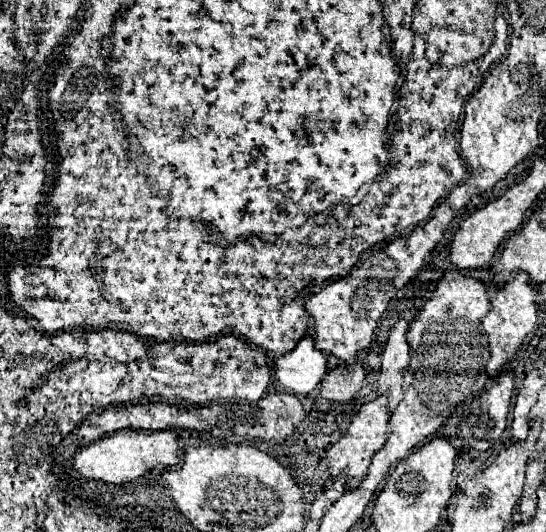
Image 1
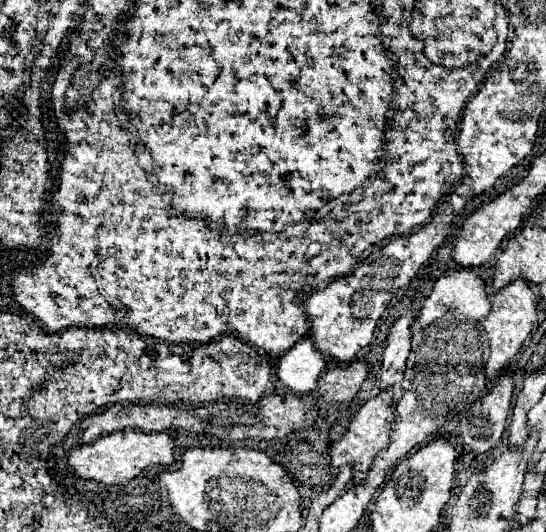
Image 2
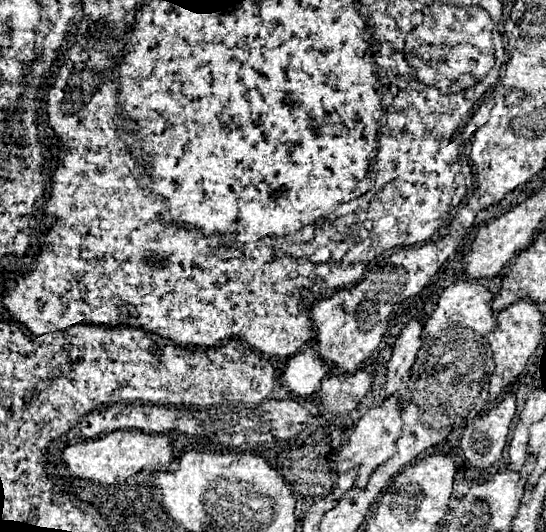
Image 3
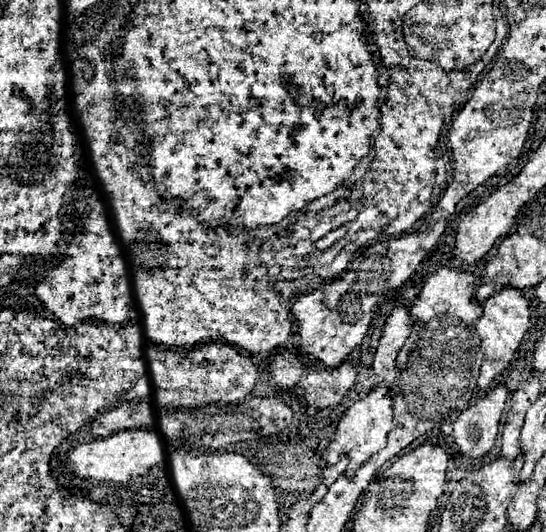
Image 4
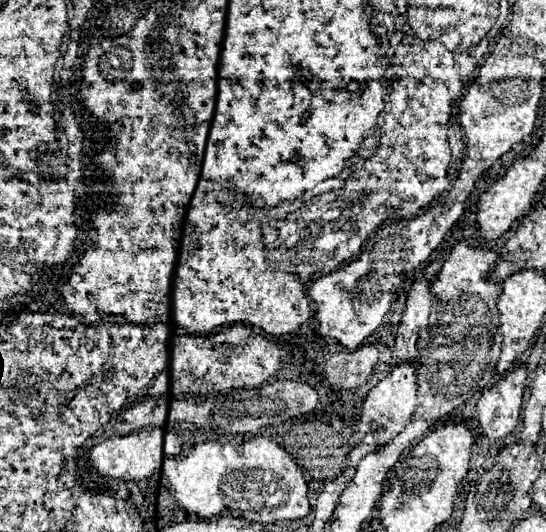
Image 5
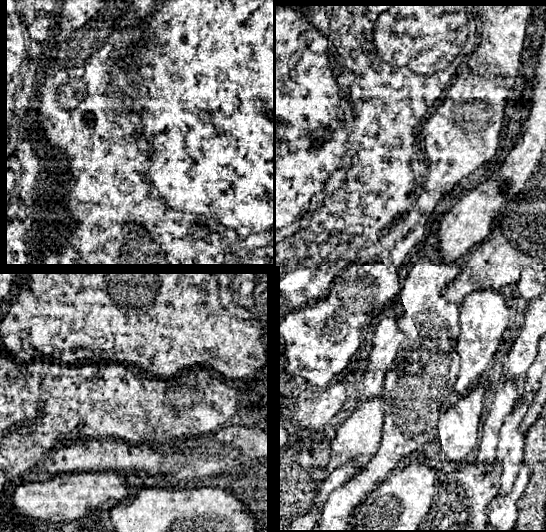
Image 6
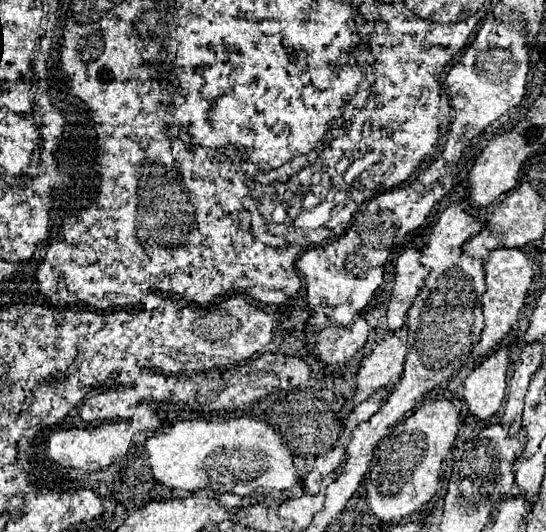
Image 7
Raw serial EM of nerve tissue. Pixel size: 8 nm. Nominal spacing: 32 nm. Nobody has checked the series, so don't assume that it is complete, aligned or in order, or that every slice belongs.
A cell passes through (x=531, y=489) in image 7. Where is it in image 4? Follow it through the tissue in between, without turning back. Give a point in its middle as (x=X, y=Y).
(x=524, y=508)

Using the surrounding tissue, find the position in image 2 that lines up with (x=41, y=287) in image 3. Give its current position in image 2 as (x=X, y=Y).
(x=56, y=279)

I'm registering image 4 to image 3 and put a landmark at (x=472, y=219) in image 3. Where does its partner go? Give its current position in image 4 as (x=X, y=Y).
(x=453, y=207)

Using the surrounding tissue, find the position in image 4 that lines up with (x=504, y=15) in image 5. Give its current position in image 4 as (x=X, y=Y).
(x=501, y=37)

